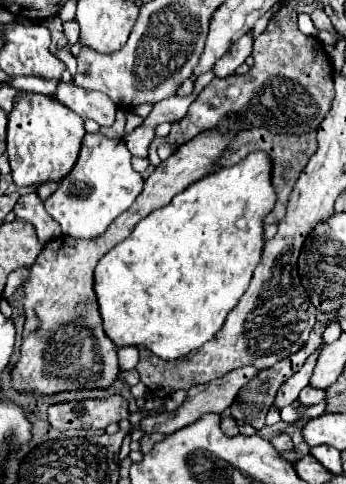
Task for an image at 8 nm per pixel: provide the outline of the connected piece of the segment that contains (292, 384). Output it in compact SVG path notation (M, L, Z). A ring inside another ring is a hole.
M313 352L313 354L305 360L303 368L301 368L299 372L295 372L295 374L281 386L281 390L277 392L277 406L279 406L279 408L289 406L293 400L299 398L299 392L301 392L305 386L309 386L309 378L311 378L311 372L313 372L313 368L315 368L315 360L317 360L317 358L319 358L319 352Z

